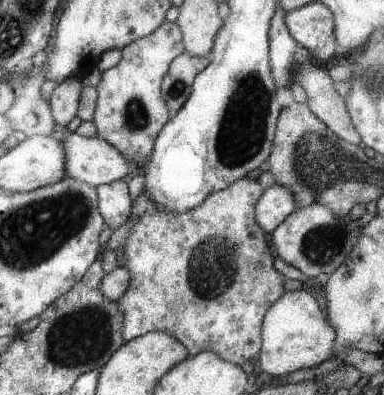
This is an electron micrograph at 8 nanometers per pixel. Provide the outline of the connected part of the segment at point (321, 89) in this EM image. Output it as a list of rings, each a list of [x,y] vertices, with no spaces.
[[[311,62],[297,64],[293,80],[303,88],[307,96],[307,106],[317,118],[321,118],[341,140],[361,146],[361,136],[357,134],[345,100],[333,90],[333,80],[327,70],[313,66]]]

